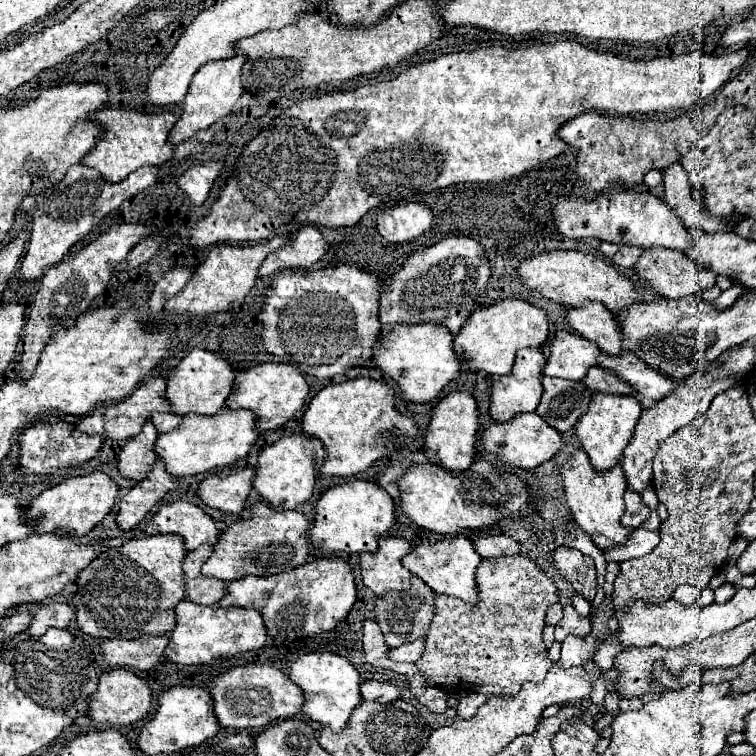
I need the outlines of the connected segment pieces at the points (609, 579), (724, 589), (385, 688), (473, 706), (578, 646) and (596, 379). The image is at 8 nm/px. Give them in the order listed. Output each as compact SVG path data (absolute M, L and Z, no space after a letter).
M608 563L608 567L606 567L606 579L604 579L604 587L602 587L606 597L610 597L612 583L614 583L614 579L616 579L618 573L620 573L620 565L618 563Z
M724 583L724 585L720 585L720 587L714 591L714 601L716 601L716 603L726 603L734 593L736 593L736 587Z
M364 681L360 685L360 693L364 695L364 701L390 703L390 701L400 699L402 689L396 683L390 683L390 681Z
M468 691L468 693L460 695L456 715L462 717L462 719L470 719L478 711L478 707L484 703L484 699L486 699L486 695L476 693L476 691Z
M588 633L586 637L578 637L578 635L568 635L562 641L562 655L560 655L560 665L562 667L572 667L572 665L584 665L588 661L594 659L596 651L600 649L600 645L604 643L604 639L600 639L594 633Z
M596 365L592 367L592 371L588 371L588 375L584 377L584 385L594 391L594 393L606 393L606 395L632 395L636 397L636 391L622 381L618 375L610 373L608 369Z

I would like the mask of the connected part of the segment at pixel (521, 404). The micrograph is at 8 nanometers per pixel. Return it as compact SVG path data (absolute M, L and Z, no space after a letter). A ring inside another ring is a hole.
M520 349L516 353L516 365L512 369L510 375L504 375L502 379L494 381L492 385L492 403L490 403L490 415L492 419L496 419L498 423L508 423L512 421L518 413L530 413L536 411L544 387L542 387L542 377L544 377L544 365L546 365L546 357L540 349Z

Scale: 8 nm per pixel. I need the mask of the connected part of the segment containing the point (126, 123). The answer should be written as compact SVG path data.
M98 109L90 119L94 119L104 133L94 149L84 155L82 165L100 171L108 183L118 183L144 165L162 165L172 157L172 145L166 137L176 123L176 117L170 111L142 115L132 109Z

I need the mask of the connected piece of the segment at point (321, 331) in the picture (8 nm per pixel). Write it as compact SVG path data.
M338 265L338 267L322 267L322 269L296 269L286 273L276 273L268 281L264 307L258 315L254 315L254 325L258 331L258 337L264 345L264 351L276 357L286 359L286 363L292 365L312 365L308 367L308 375L326 379L334 377L338 373L346 373L350 367L362 367L372 361L374 355L374 343L380 335L380 293L382 293L382 281L374 273L364 273L356 267Z

